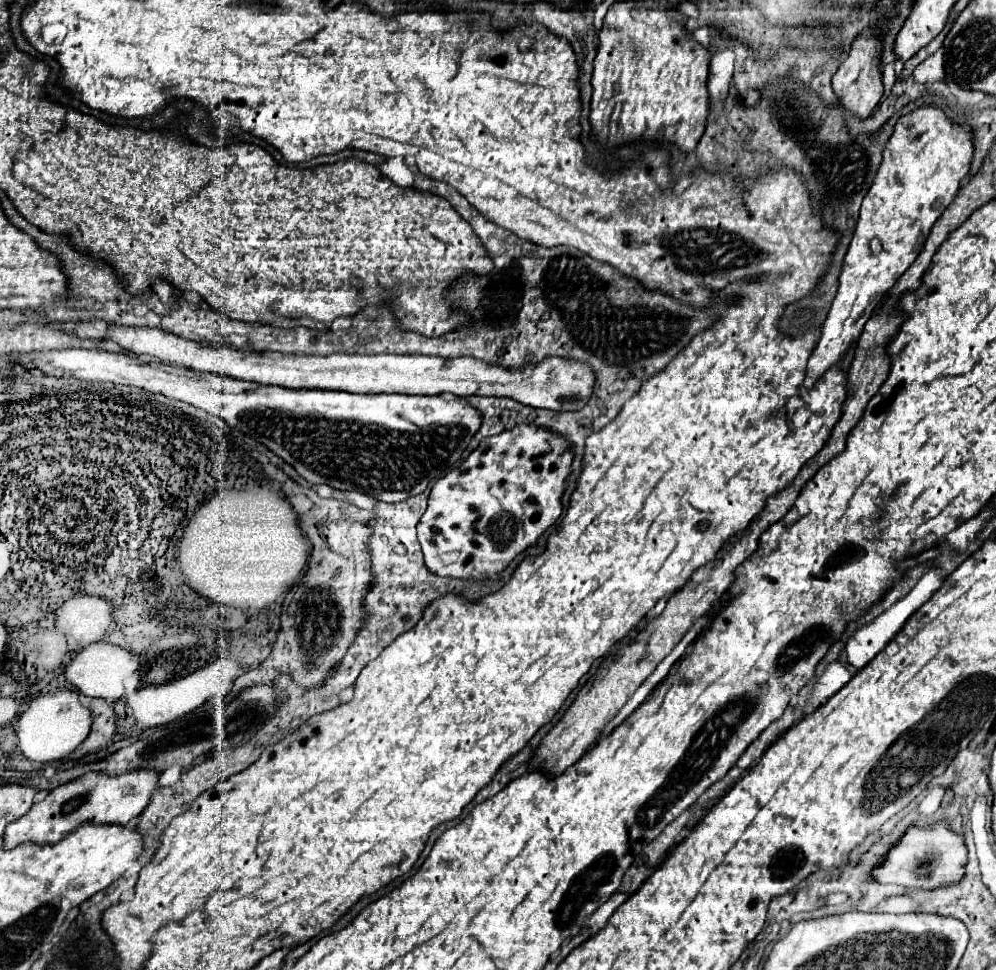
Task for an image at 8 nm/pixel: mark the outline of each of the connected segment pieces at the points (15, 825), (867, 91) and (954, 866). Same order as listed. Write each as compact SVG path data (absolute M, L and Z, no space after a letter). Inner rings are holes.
M135 770L135 774L119 774L119 778L111 778L103 772L87 772L81 778L57 786L41 802L33 804L25 816L11 822L5 828L3 848L13 848L27 840L37 844L55 844L83 822L127 824L147 808L147 802L159 786L159 776L161 772L157 770L155 774L151 774L151 770Z
M873 30L861 32L857 36L857 40L853 42L849 56L839 64L839 70L835 72L835 76L831 80L833 92L839 98L841 106L845 110L851 110L853 114L857 114L859 120L869 118L873 108L877 106L879 98L883 96L881 70L879 70L879 50L881 50L881 42L877 38L877 32L873 32Z
M937 824L929 828L909 828L909 832L901 838L901 842L887 854L883 864L873 872L877 882L883 884L901 884L901 886L919 886L919 888L937 888L941 884L959 882L963 866L967 862L967 850L963 838L955 836L945 828L945 824Z

